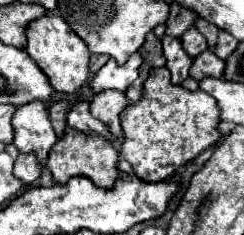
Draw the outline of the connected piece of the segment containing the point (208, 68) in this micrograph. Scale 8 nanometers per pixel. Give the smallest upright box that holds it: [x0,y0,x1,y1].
[189,50,225,82]

